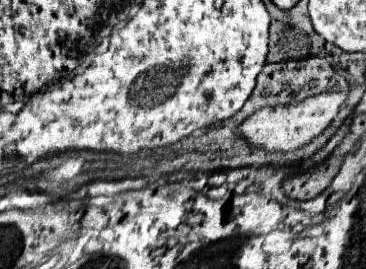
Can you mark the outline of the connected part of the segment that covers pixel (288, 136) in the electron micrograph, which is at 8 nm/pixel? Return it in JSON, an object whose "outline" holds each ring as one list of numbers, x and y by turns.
{"outline":[[326,91,326,93,318,93,312,97,306,97,298,103,290,103,290,105,262,107,260,111,252,113,238,125,236,135,246,139,252,147,262,147,266,151,280,151,280,153,296,151,296,149,302,149,304,145,312,143,318,135,322,135,326,131,326,127,334,121,334,117,338,115,338,111,344,103,346,103,346,93,328,93]]}

